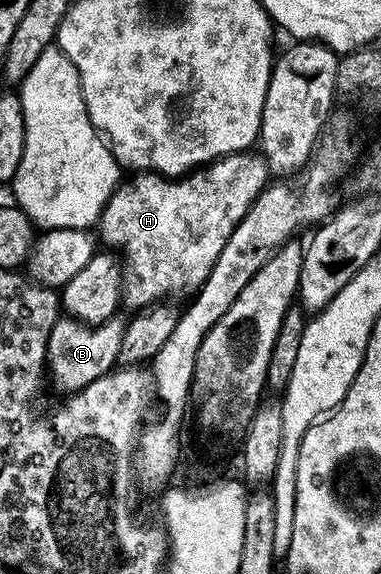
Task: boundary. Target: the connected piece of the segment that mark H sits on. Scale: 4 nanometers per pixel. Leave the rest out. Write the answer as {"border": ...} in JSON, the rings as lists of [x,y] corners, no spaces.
{"border":[[[251,149],[227,154],[178,178],[165,178],[155,172],[136,172],[129,178],[132,178],[129,182],[128,179],[121,181],[100,214],[99,241],[108,245],[105,247],[122,252],[122,258],[132,258],[132,262],[140,258],[140,262],[144,262],[144,270],[168,270],[168,266],[184,266],[184,270],[180,270],[180,274],[184,274],[184,282],[188,282],[188,278],[206,280],[204,270],[209,270],[208,262],[218,260],[218,252],[226,248],[230,232],[238,228],[242,216],[246,216],[254,200],[270,182],[264,155]]]}

